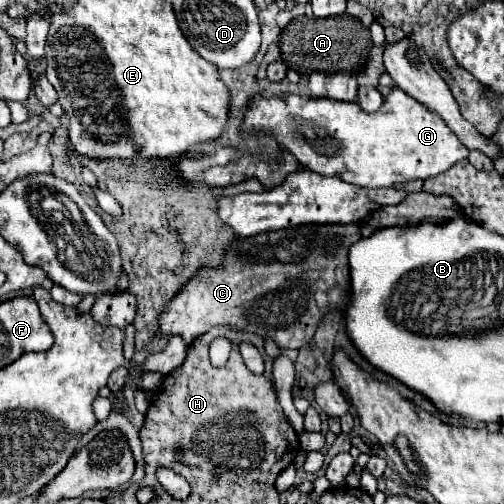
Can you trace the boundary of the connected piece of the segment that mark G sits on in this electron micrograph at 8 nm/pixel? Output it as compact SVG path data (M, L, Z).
M397 86L373 114L365 114L357 102L335 102L329 98L305 100L293 94L285 98L255 98L245 112L243 130L271 130L277 136L277 142L285 146L299 160L299 164L311 168L321 176L337 176L345 182L367 188L385 188L417 178L425 180L449 170L455 162L467 158L469 154L469 150L455 138L453 130L443 122L443 118L433 114L415 98L409 98L409 94Z

